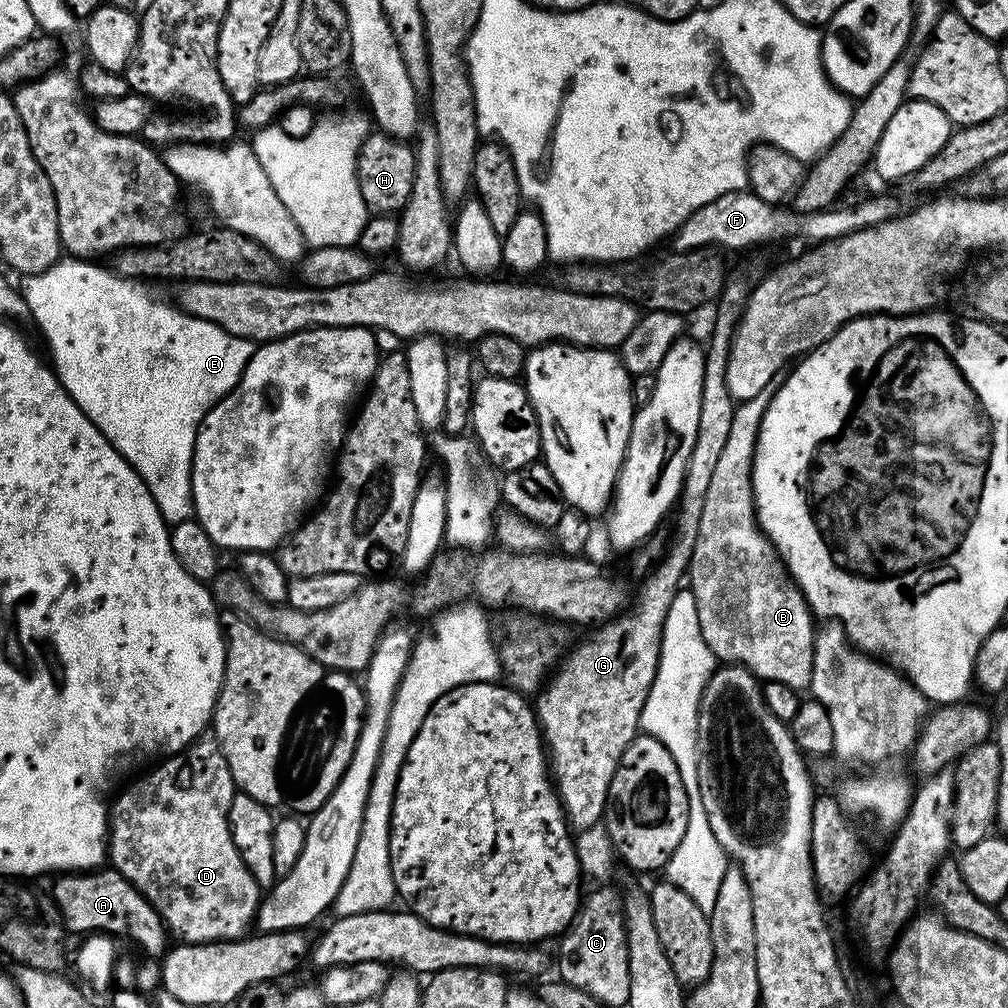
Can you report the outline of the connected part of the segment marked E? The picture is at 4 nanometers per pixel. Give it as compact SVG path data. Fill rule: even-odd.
M61 258L38 274L23 277L19 281L18 287L24 296L30 320L33 320L40 327L40 332L44 335L49 350L52 351L50 364L56 375L60 377L60 385L68 391L72 401L88 415L90 422L94 422L96 429L111 442L114 450L118 450L118 454L122 454L122 458L126 458L126 462L131 468L143 478L144 485L150 490L165 524L173 526L182 523L183 520L193 519L194 516L192 507L192 455L194 454L196 435L200 429L200 424L204 421L204 416L208 411L236 387L248 360L252 357L254 344L251 340L243 340L226 330L222 330L214 322L206 322L202 318L194 318L190 314L186 314L176 307L175 303L163 304L162 301L155 300L148 293L149 285L147 283L117 276L107 267L104 267L105 269L99 268L96 264L99 263L89 262L84 258Z

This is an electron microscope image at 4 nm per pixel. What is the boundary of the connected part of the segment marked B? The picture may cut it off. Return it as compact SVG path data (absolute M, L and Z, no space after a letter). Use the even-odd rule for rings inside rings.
M736 448L722 452L722 458L718 458L714 465L714 475L710 477L710 486L706 490L706 503L702 506L702 518L698 522L698 538L694 542L686 584L698 606L702 638L717 661L748 668L761 681L784 683L792 689L804 690L809 687L814 666L817 634L817 629L812 626L814 613L792 579L787 564L780 559L779 552L756 523L751 466L752 457L748 452L740 452L740 456L736 456Z

